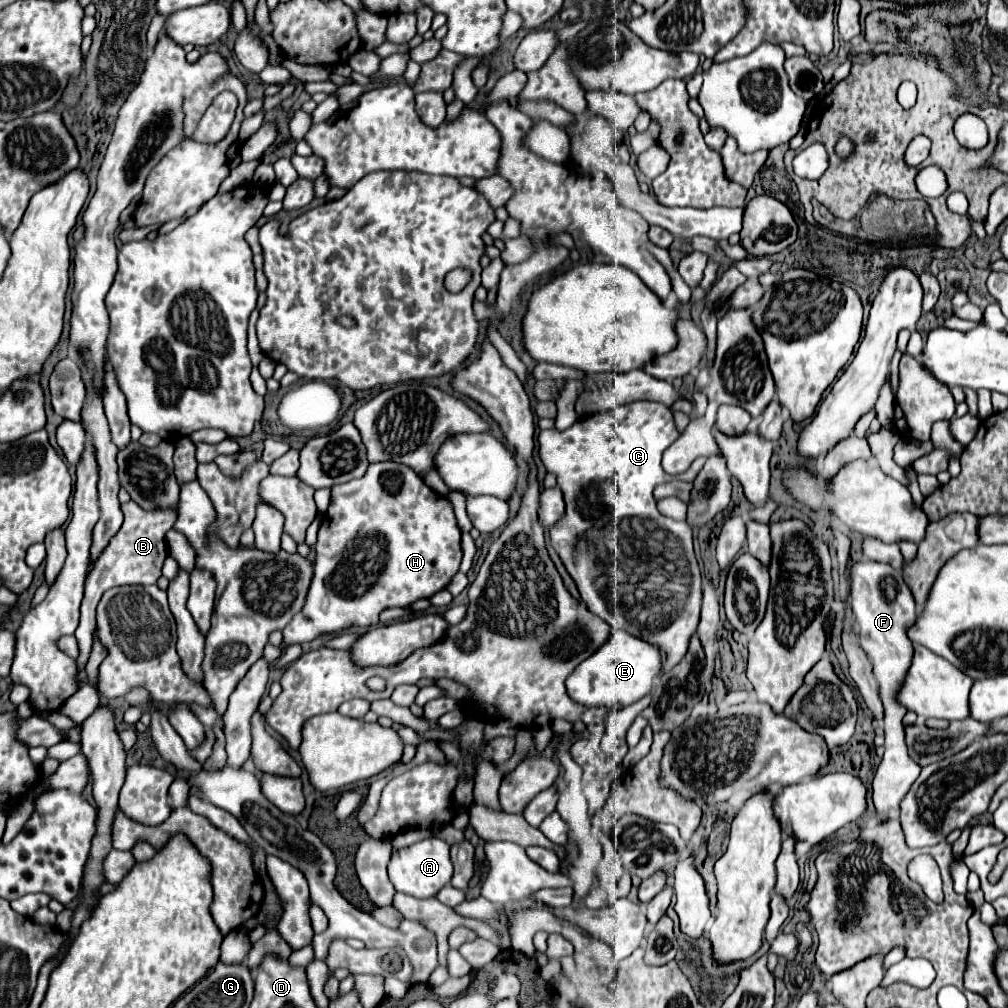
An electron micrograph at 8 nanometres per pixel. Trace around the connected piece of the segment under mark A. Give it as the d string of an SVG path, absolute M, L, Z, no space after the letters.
M429 836L413 846L393 852L391 864L387 866L389 880L397 892L403 892L413 898L433 898L453 876L453 864L449 856L449 844L437 836Z

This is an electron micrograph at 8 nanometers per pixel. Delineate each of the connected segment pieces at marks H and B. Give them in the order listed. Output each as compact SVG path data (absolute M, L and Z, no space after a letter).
M377 462L377 464L369 464L367 472L361 478L349 480L347 484L337 484L335 488L331 488L331 506L325 514L325 520L319 528L319 538L317 538L317 546L315 546L315 572L311 578L311 588L307 590L307 600L301 608L301 612L297 612L291 620L291 624L287 624L287 628L283 630L283 644L295 644L295 642L311 642L313 638L321 636L321 634L331 634L331 632L339 632L345 630L349 626L375 626L379 614L385 608L393 608L393 606L411 606L413 602L421 600L421 598L431 598L433 594L437 594L439 590L443 590L449 580L457 574L459 564L461 564L461 530L457 526L455 514L453 514L453 506L447 502L445 496L435 494L429 486L423 484L423 480L419 478L419 474L415 474L411 468L403 466L403 464L395 464L395 462Z
M129 500L127 504L121 504L121 510L125 514L125 522L121 530L117 532L115 538L111 538L109 546L103 550L99 556L93 572L87 578L85 584L85 596L81 604L81 624L75 632L75 638L79 642L79 680L81 684L87 680L85 676L85 664L93 646L93 632L95 632L95 608L101 598L101 594L113 586L125 586L125 584L155 584L161 578L161 568L167 558L167 544L165 544L165 534L173 528L177 520L177 512L171 508L153 508L153 510L143 510L139 504Z

